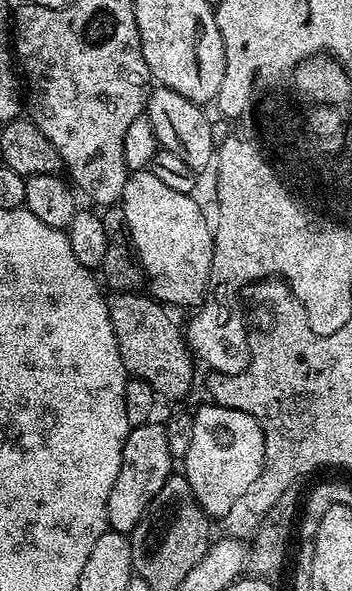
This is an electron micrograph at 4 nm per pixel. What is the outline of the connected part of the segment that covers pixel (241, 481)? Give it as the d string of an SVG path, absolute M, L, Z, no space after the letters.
M214 401L208 404L194 412L189 449L181 456L181 473L189 481L189 489L193 489L193 497L203 512L219 521L229 513L236 500L249 493L249 485L261 477L268 457L263 430L257 420L249 417L249 413L220 407Z

